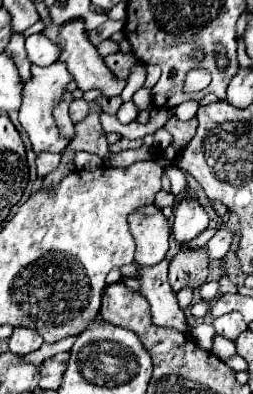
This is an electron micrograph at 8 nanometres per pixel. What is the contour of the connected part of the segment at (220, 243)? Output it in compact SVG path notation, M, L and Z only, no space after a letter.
M219 227L217 233L207 241L207 253L209 259L223 259L223 255L229 251L231 245L231 231L227 231L225 227Z

